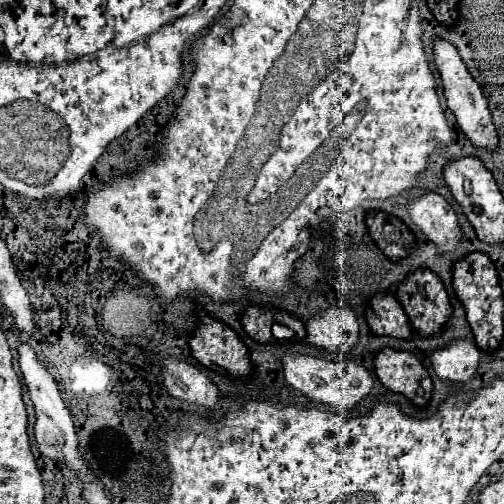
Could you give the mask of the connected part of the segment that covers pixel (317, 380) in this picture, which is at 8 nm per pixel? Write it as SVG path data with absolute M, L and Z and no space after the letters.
M286 355L282 361L284 361L286 381L296 391L300 391L310 401L328 405L336 411L352 413L372 393L374 381L372 381L370 373L356 361L350 361L350 367L342 357L320 359L320 357L306 357L306 355Z

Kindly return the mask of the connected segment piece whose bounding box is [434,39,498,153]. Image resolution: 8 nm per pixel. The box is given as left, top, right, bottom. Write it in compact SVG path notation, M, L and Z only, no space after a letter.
M438 39L436 45L434 45L434 61L436 61L436 67L440 69L440 77L442 77L442 85L444 85L444 95L446 95L446 101L448 101L448 109L454 113L460 131L472 141L474 147L484 147L490 153L494 153L498 149L498 133L496 133L496 127L492 123L488 101L482 95L480 85L468 73L468 69L464 65L464 61L460 59L456 47L450 45L448 41Z

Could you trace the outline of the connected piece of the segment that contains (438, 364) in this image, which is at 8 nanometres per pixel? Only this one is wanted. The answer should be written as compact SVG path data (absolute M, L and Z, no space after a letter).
M452 341L446 349L432 353L432 365L442 381L468 383L478 369L480 351L472 341Z

